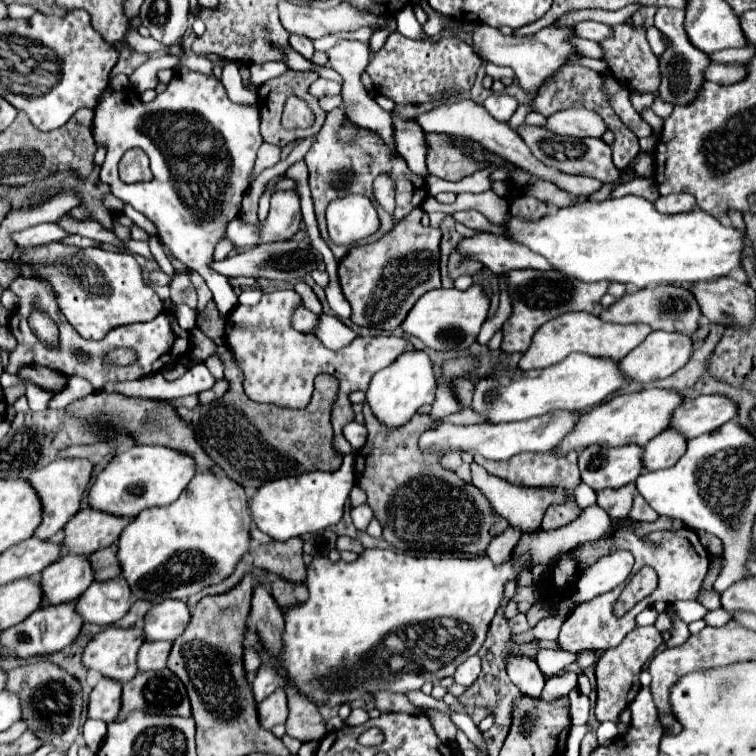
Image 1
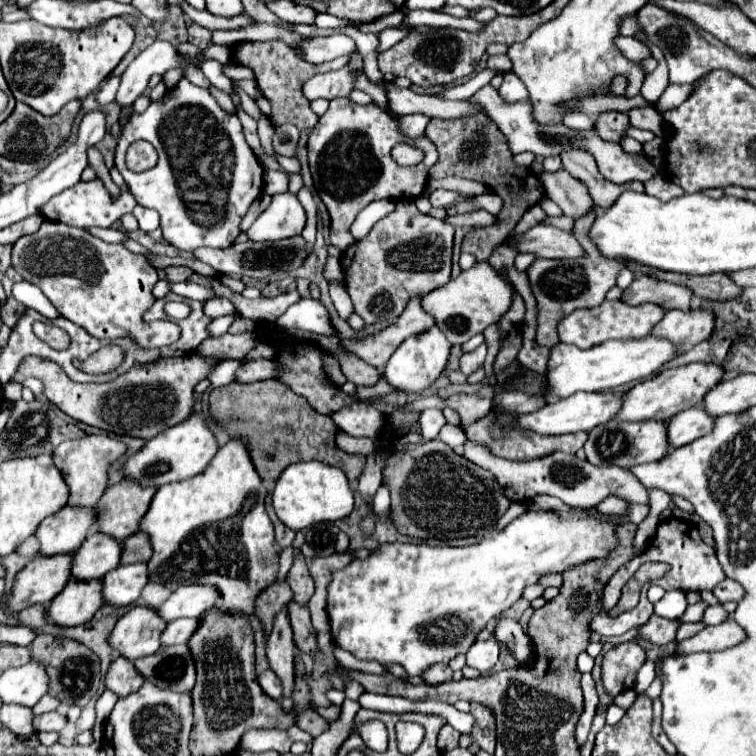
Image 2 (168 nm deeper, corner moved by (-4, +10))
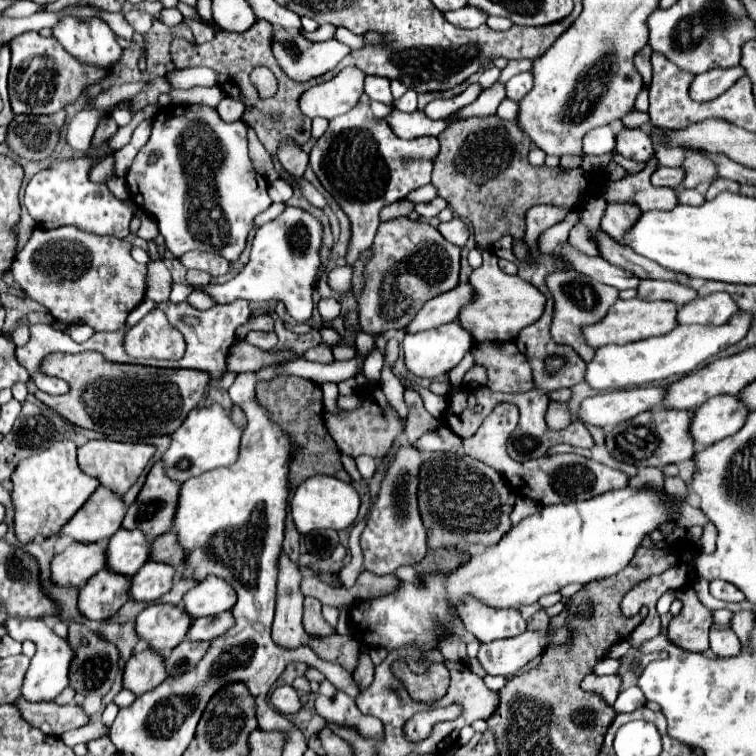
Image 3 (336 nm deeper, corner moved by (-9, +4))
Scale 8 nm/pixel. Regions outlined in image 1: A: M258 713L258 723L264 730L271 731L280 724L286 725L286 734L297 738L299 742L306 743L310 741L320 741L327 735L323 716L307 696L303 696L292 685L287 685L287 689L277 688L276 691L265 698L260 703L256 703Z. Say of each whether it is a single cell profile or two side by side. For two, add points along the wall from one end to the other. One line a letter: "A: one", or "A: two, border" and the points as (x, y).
A: two, border (285, 689), (288, 708), (285, 723)

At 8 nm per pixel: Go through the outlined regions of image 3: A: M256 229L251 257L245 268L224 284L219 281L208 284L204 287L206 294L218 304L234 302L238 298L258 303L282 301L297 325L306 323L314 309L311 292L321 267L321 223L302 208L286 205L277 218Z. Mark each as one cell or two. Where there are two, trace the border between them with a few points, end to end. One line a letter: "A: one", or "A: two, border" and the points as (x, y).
A: one

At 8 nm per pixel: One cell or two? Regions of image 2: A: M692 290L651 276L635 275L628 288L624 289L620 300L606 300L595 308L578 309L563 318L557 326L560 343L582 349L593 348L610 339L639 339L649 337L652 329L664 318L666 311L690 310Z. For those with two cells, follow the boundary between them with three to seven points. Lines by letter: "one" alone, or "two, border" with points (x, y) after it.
A: two, border (620, 299), (632, 305), (652, 302), (666, 310)

